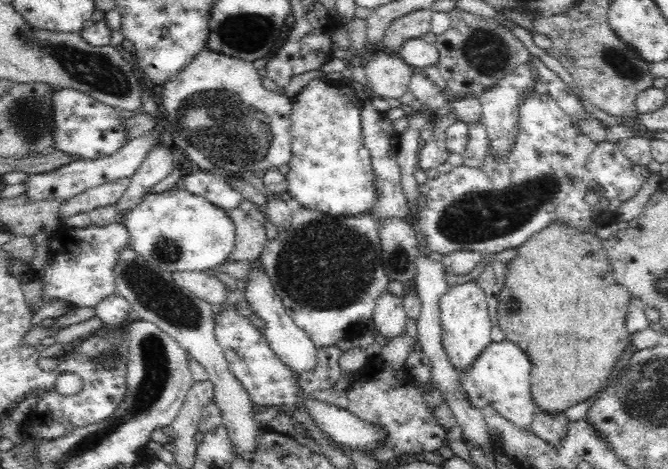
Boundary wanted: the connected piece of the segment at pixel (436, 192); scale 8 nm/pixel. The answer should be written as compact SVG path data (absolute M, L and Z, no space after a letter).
M534 92L519 106L514 148L504 158L494 158L488 150L478 168L463 164L418 185L418 209L413 217L420 227L419 234L425 238L423 248L428 252L438 252L442 256L456 250L498 254L509 248L517 249L552 222L563 222L578 230L595 230L614 221L620 206L638 194L649 175L648 168L632 164L617 143L592 141L548 93Z

